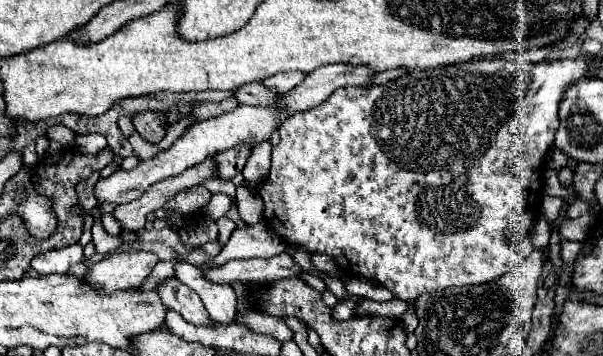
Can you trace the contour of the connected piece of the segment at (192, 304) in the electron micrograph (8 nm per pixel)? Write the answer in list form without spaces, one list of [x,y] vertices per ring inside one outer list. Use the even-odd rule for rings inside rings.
[[[168,279],[160,283],[156,289],[160,291],[160,299],[164,301],[164,305],[168,305],[172,311],[178,311],[188,323],[214,325],[200,297],[192,289],[188,289],[184,283],[176,279]]]

